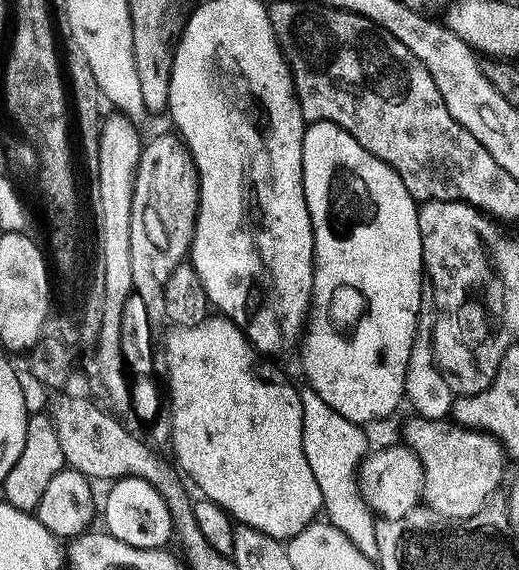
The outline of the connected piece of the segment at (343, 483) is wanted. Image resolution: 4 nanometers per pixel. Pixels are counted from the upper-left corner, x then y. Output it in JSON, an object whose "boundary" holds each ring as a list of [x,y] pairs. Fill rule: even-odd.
{"boundary":[[[306,386],[301,389],[304,406],[304,454],[308,458],[308,466],[312,466],[312,474],[316,474],[316,486],[320,486],[324,516],[335,528],[339,528],[360,551],[367,554],[377,553],[376,517],[362,500],[358,491],[358,470],[371,447],[366,437],[367,429],[360,424],[353,424],[344,418],[344,414],[336,414],[316,390]]]}

